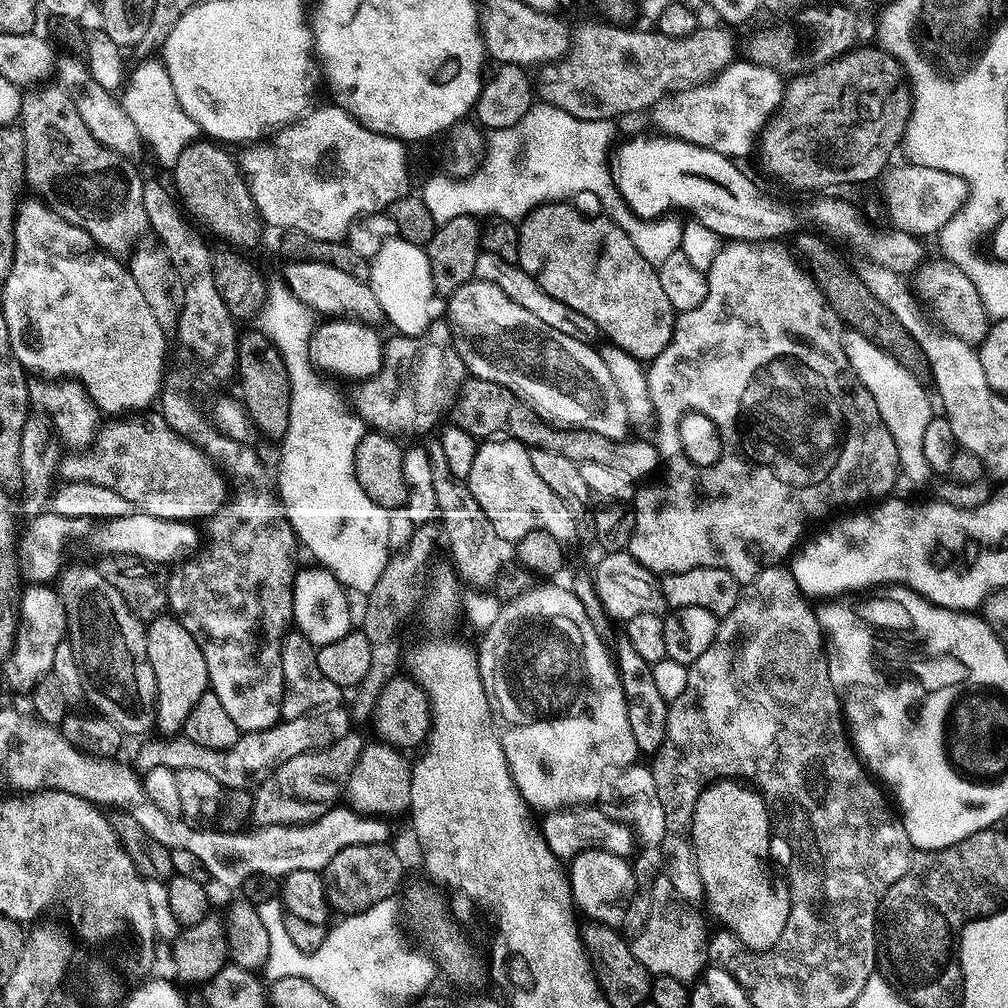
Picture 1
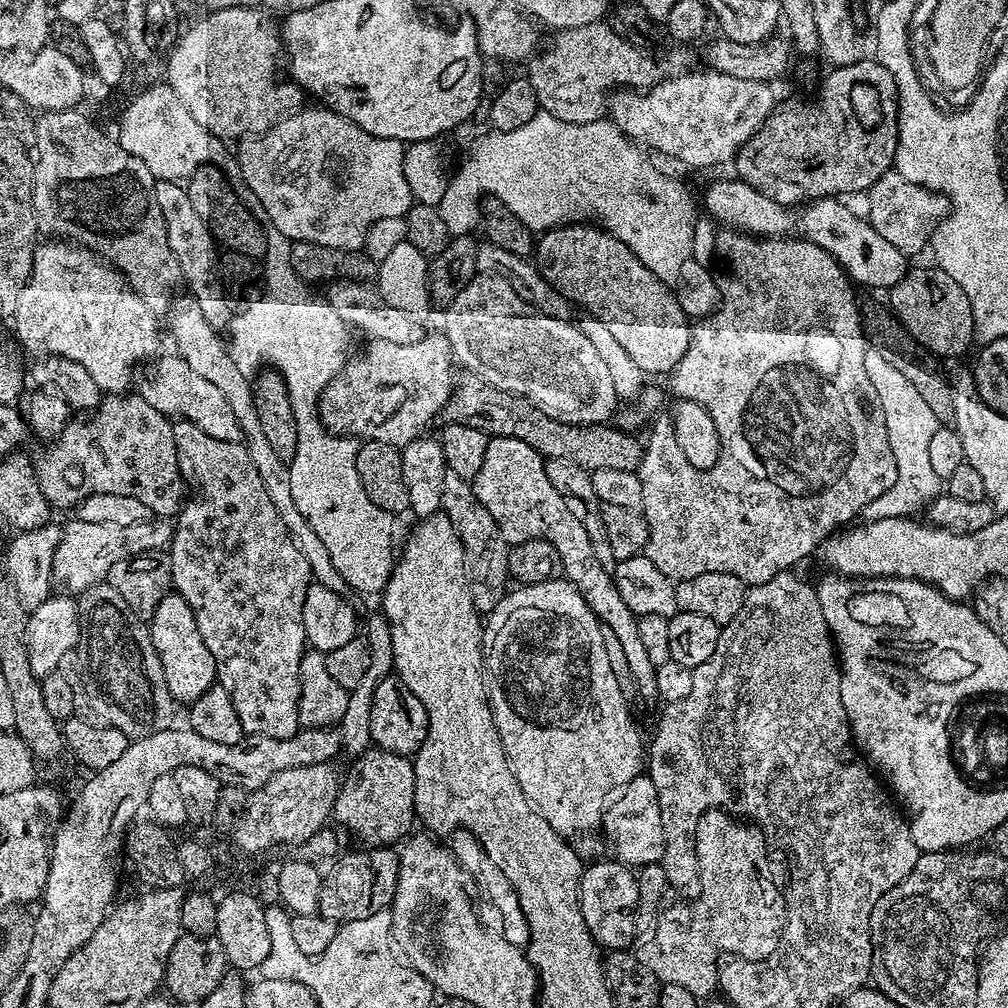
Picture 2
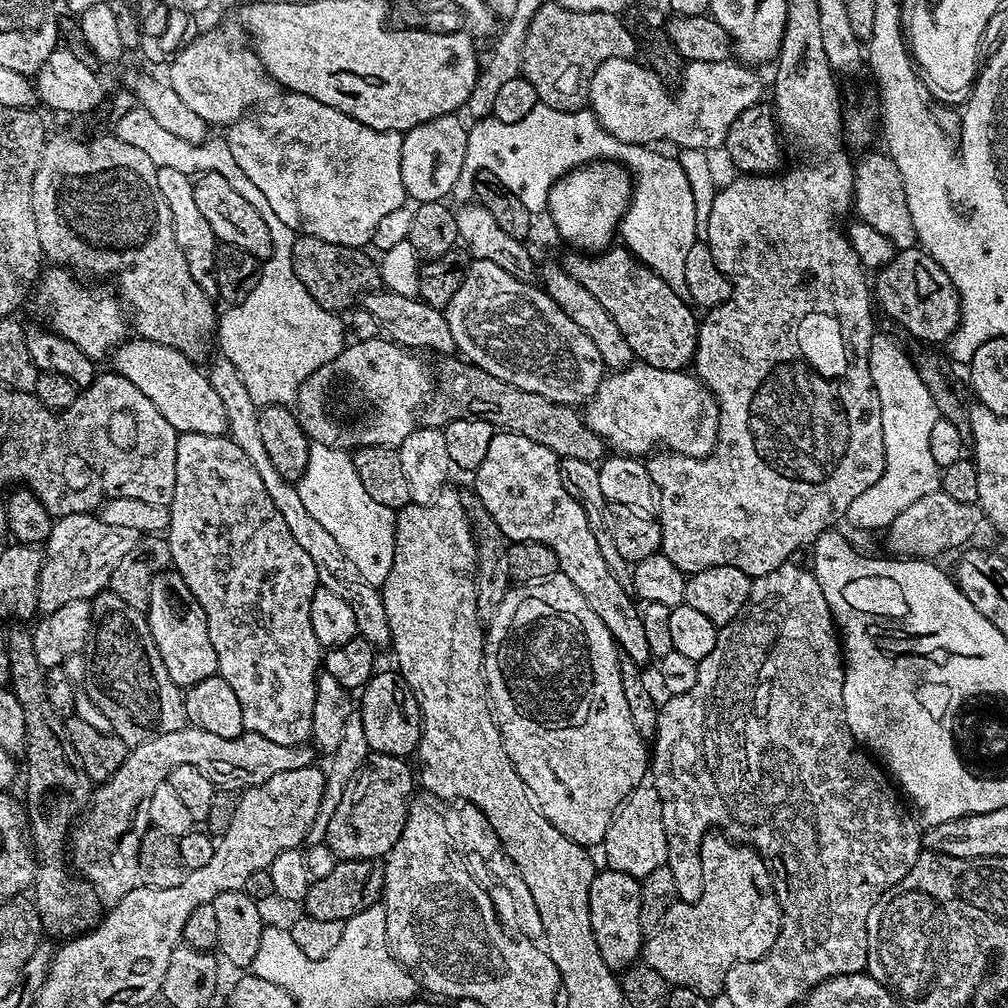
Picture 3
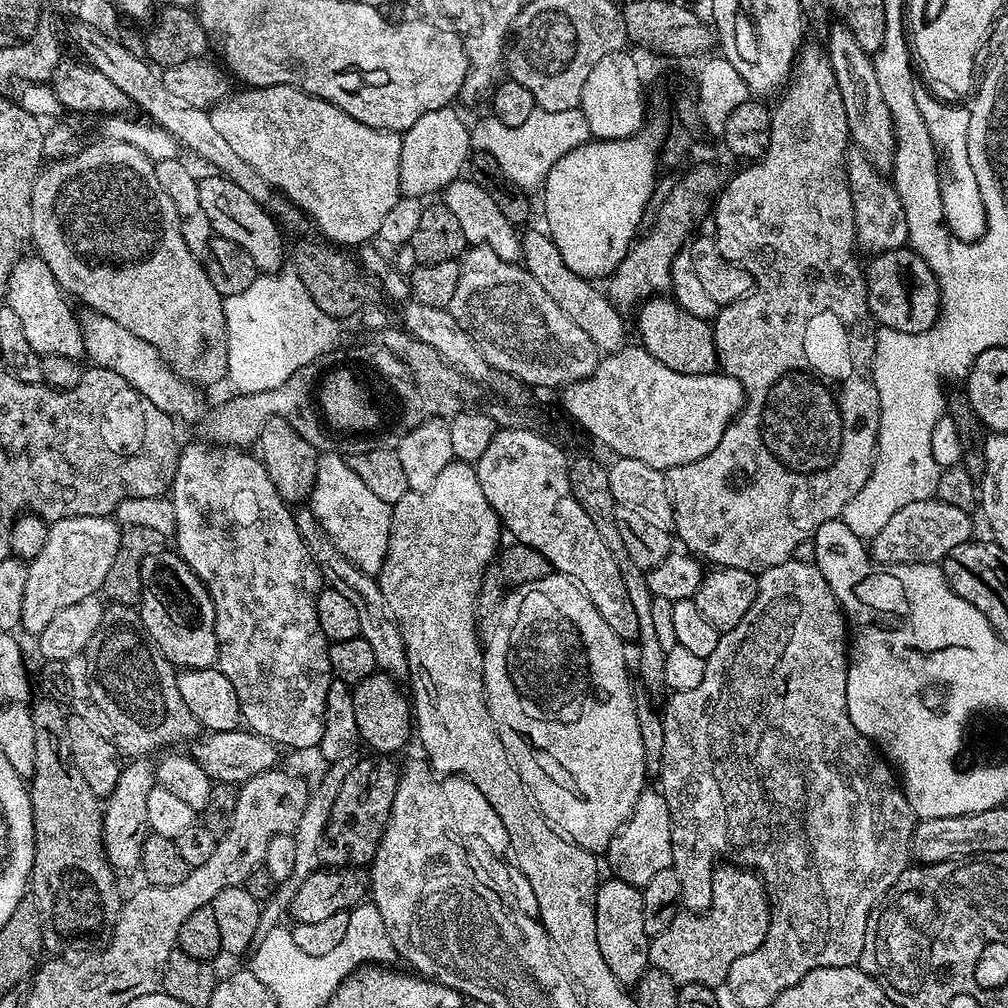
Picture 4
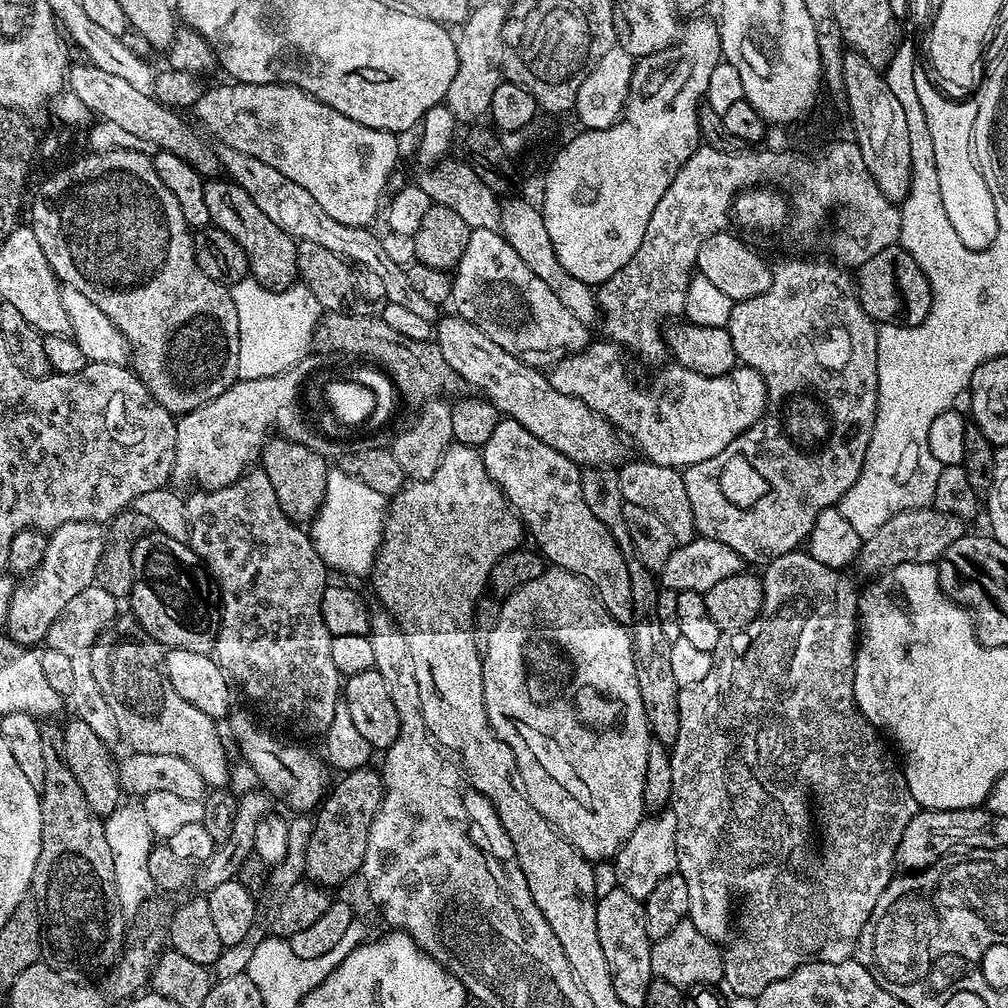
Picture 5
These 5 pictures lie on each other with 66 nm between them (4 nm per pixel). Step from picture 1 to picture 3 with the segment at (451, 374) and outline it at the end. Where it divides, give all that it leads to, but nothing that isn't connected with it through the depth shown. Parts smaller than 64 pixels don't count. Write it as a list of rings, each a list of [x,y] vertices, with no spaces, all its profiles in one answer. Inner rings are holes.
[[[379,338],[380,340],[360,340],[357,344],[349,343],[338,354],[338,358],[334,358],[330,362],[326,362],[304,380],[304,386],[298,393],[298,401],[300,400],[300,408],[298,407],[298,415],[300,425],[304,428],[304,433],[308,435],[309,441],[322,446],[330,446],[334,450],[342,450],[351,453],[357,448],[365,448],[366,446],[386,446],[387,448],[399,449],[402,442],[406,442],[406,438],[415,432],[418,427],[416,415],[429,403],[430,397],[434,391],[434,372],[431,367],[427,368],[422,361],[419,360],[415,351],[407,348],[401,348],[398,344],[393,344],[387,338]]]

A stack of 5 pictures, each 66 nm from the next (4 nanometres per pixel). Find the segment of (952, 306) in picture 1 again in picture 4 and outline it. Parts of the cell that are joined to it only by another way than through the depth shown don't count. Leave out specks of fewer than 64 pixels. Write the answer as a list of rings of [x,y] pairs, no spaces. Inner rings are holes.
[[[911,247],[873,255],[866,264],[868,308],[879,327],[918,334],[935,326],[940,318],[940,283],[930,266]]]

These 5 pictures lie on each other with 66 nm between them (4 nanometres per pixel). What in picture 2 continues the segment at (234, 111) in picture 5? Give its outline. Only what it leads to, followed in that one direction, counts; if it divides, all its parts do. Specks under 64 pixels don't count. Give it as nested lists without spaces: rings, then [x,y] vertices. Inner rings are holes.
[[[301,107],[285,114],[265,132],[239,141],[238,159],[243,187],[248,187],[260,203],[259,211],[268,215],[267,223],[282,230],[289,240],[314,242],[347,252],[363,249],[364,239],[378,218],[407,217],[414,199],[403,173],[405,145],[399,140],[378,138],[331,108]]]

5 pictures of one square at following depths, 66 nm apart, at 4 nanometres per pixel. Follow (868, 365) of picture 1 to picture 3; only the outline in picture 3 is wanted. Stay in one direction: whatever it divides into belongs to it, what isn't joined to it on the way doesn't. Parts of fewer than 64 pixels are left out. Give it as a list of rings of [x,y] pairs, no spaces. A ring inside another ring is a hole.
[[[873,335],[870,354],[870,374],[874,386],[878,390],[878,402],[882,406],[882,442],[884,443],[884,473],[866,494],[858,494],[854,502],[850,502],[847,523],[856,528],[865,528],[872,532],[875,528],[887,530],[891,528],[894,518],[906,510],[906,506],[914,506],[918,498],[926,498],[926,494],[937,491],[941,487],[942,469],[934,462],[934,454],[930,454],[930,430],[934,430],[934,422],[938,419],[934,399],[926,384],[919,377],[913,357],[908,357],[888,336]]]

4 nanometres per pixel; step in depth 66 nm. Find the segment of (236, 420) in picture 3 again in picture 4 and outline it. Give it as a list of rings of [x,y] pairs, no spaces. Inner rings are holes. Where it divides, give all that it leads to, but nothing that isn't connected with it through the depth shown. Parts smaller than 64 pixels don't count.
[[[304,506],[299,511],[295,513],[298,534],[302,534],[314,562],[320,567],[323,583],[327,587],[338,590],[338,594],[345,596],[349,600],[350,606],[354,606],[354,611],[358,614],[359,636],[366,642],[370,642],[370,646],[374,650],[377,669],[397,678],[407,677],[408,655],[402,638],[402,630],[386,602],[386,594],[382,594],[379,579],[367,576],[362,570],[358,570],[358,566],[354,566],[354,562],[350,562],[350,558],[346,558],[346,554],[342,554],[336,549],[334,542],[324,533],[324,528],[316,521],[311,507]]]

